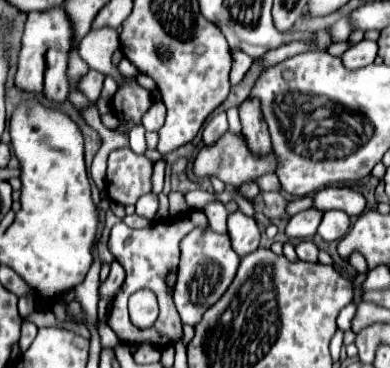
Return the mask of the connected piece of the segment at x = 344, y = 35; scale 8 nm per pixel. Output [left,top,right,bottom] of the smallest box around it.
[330,17,352,42]

